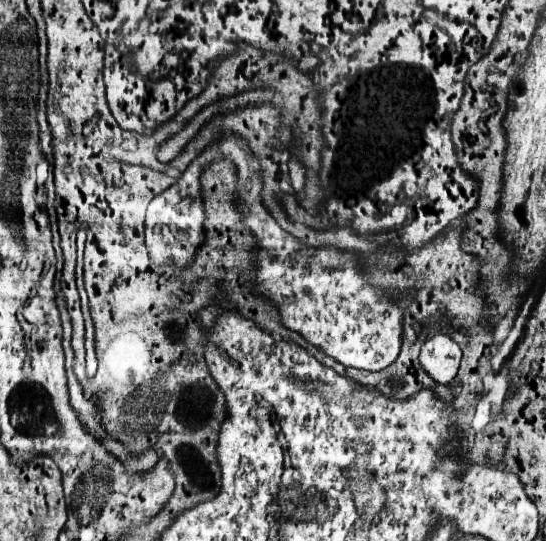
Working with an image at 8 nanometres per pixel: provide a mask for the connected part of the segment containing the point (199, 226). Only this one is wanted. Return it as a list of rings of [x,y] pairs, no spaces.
[[[199,155],[187,169],[185,173],[177,179],[179,183],[173,185],[173,189],[163,191],[157,195],[147,209],[147,219],[145,219],[145,243],[151,255],[153,263],[165,263],[171,261],[177,265],[185,265],[195,249],[203,243],[203,209],[201,209],[201,193],[199,193],[199,173],[201,169],[211,163],[207,161],[207,155]]]

